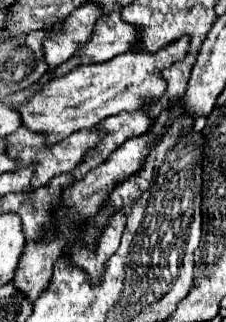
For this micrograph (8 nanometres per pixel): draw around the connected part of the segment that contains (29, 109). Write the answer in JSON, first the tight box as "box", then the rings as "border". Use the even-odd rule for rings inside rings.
{"box":[16,37,188,145],"border":[[[180,37],[176,43],[160,49],[158,53],[128,51],[106,63],[78,65],[68,75],[44,83],[42,89],[34,93],[28,101],[16,105],[16,111],[20,113],[22,125],[26,129],[42,133],[46,137],[46,145],[54,145],[70,133],[92,129],[110,115],[118,115],[122,111],[136,111],[142,107],[142,103],[150,99],[160,99],[166,89],[160,71],[180,61],[186,55],[186,51],[188,37]]]}

